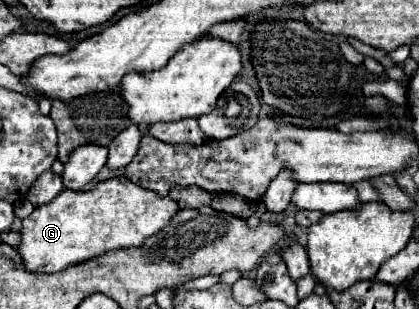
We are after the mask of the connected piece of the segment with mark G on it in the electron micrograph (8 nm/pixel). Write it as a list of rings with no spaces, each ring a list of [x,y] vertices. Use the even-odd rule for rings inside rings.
[[[112,177],[112,179],[96,183],[92,189],[82,191],[82,193],[64,189],[50,203],[38,205],[32,211],[32,215],[22,219],[20,245],[16,249],[26,265],[26,271],[56,273],[56,271],[66,269],[68,265],[86,261],[90,257],[96,257],[96,255],[102,255],[102,253],[108,253],[114,249],[142,245],[142,241],[146,237],[150,237],[150,235],[158,233],[162,227],[166,227],[170,223],[172,215],[176,215],[176,211],[178,211],[178,205],[170,197],[160,197],[154,191],[142,189],[142,187],[134,185],[132,181],[126,181],[124,177]]]

